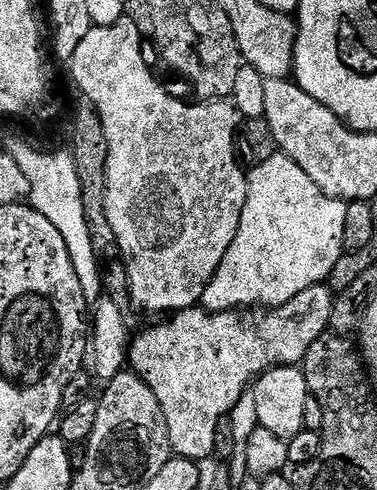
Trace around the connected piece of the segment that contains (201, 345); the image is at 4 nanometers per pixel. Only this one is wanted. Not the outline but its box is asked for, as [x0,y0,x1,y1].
[128,284,334,462]

